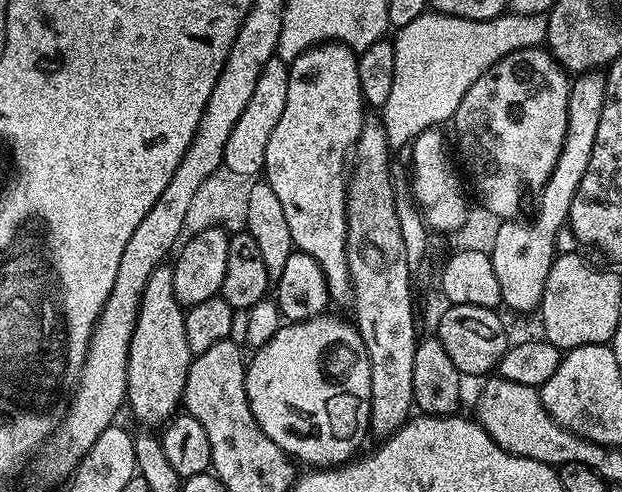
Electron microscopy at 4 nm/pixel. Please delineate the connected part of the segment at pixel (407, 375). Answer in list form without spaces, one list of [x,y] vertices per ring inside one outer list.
[[[364,124],[359,141],[353,150],[353,168],[347,182],[347,262],[351,276],[354,324],[365,343],[369,355],[369,387],[371,388],[371,423],[369,433],[372,438],[386,439],[409,420],[413,413],[413,355],[417,344],[415,337],[415,317],[417,309],[411,306],[411,279],[413,273],[406,262],[404,240],[394,206],[393,187],[390,186],[390,165],[393,160],[392,146],[387,143],[387,132],[382,124]]]

